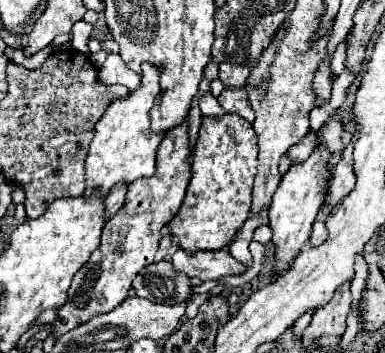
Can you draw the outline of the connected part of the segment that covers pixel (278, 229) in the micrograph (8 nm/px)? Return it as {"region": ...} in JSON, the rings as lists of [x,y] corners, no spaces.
{"region":[[[314,149],[308,161],[296,163],[288,169],[288,173],[282,177],[272,203],[270,203],[270,215],[268,225],[272,229],[272,243],[274,243],[274,279],[282,277],[302,251],[302,247],[308,243],[312,233],[312,223],[316,219],[316,213],[320,205],[324,203],[324,185],[328,173],[324,171],[326,163],[332,161],[328,149]]]}

